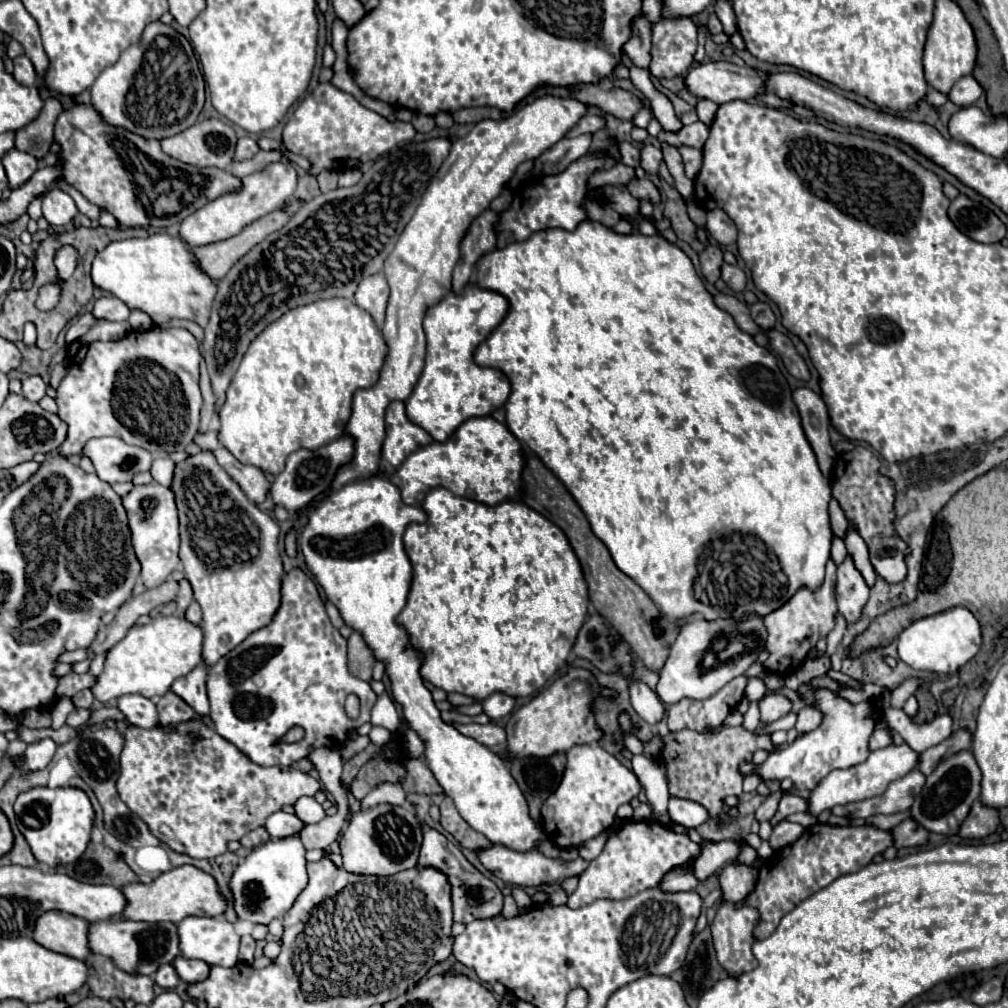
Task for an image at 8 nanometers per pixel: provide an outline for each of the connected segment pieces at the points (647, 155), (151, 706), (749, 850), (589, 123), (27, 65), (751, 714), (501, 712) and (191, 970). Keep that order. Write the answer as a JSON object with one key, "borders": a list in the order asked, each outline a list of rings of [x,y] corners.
{"borders":[[[[645,145],[645,147],[641,149],[641,167],[643,167],[647,173],[657,175],[661,161],[663,161],[661,149],[657,149],[657,147],[653,147],[653,145]]],[[[121,695],[117,699],[117,709],[127,717],[129,725],[151,729],[159,723],[155,703],[143,695]]],[[[743,843],[741,851],[739,851],[737,859],[735,859],[735,863],[739,863],[739,865],[751,865],[755,859],[757,859],[757,851],[751,845]]],[[[589,113],[589,115],[585,115],[585,117],[577,123],[577,127],[573,127],[573,129],[567,133],[567,137],[577,137],[577,135],[581,135],[581,133],[595,133],[595,131],[599,131],[603,125],[605,125],[605,119],[603,119],[601,115]]],[[[27,55],[15,57],[15,59],[13,59],[13,65],[15,65],[13,77],[15,77],[21,85],[25,85],[25,87],[37,85],[37,73],[35,73],[35,67],[33,67],[33,63],[29,61]]],[[[751,701],[747,713],[743,715],[743,727],[745,727],[747,731],[753,731],[753,729],[757,727],[757,709],[759,709],[757,703],[759,703],[759,701]]],[[[493,693],[481,705],[483,705],[483,711],[489,715],[489,719],[499,719],[499,717],[505,717],[513,711],[515,699],[505,693]]],[[[177,957],[173,961],[173,967],[177,969],[177,975],[187,983],[199,983],[199,981],[205,981],[209,977],[209,965],[205,961]]]]}

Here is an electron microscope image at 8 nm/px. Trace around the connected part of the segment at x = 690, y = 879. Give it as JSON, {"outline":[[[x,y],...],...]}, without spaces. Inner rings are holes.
{"outline":[[[689,861],[683,867],[675,867],[669,873],[665,873],[659,883],[659,889],[667,893],[679,893],[679,891],[693,891],[697,885],[699,879],[693,873],[693,861]]]}

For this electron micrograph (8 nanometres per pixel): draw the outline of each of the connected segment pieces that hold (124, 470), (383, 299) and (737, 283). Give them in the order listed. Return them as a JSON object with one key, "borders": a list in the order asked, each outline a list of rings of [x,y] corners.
{"borders":[[[[117,437],[91,439],[85,445],[83,453],[93,461],[99,479],[107,483],[133,481],[135,473],[149,471],[153,461],[149,451],[127,445],[123,439]]],[[[381,273],[371,275],[369,279],[363,279],[359,283],[355,303],[373,317],[377,327],[383,327],[387,301],[389,301],[389,285],[385,283],[385,277]]],[[[723,263],[723,265],[721,265],[721,279],[723,279],[735,293],[739,293],[739,291],[745,289],[745,273],[743,273],[739,267],[735,267],[735,265]]]]}

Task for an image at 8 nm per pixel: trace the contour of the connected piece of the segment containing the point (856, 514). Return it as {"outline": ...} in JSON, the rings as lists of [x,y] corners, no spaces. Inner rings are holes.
{"outline":[[[859,445],[859,461],[835,461],[833,467],[833,497],[839,501],[849,525],[863,537],[869,549],[869,559],[875,573],[889,585],[897,585],[907,579],[907,555],[911,547],[895,531],[895,485],[889,477],[877,475],[879,459]]]}

